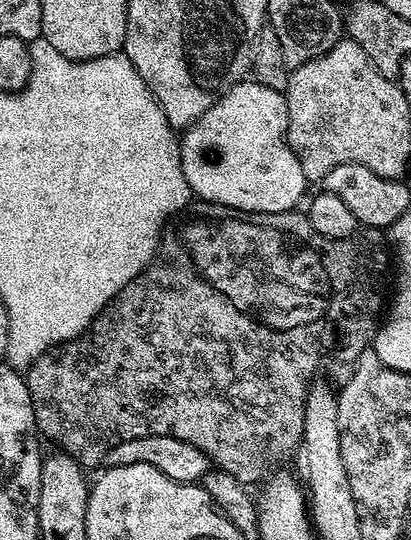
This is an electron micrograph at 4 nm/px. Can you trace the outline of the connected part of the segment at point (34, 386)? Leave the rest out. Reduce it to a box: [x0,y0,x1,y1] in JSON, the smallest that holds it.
[25,199,392,487]

